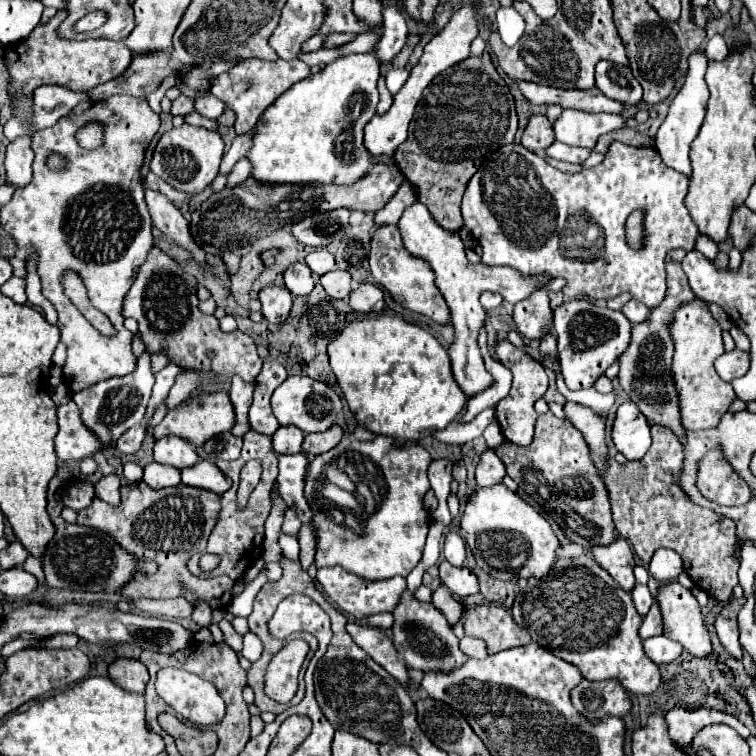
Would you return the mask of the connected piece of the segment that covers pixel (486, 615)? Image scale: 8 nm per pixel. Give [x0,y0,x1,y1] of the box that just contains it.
[464,606,530,652]

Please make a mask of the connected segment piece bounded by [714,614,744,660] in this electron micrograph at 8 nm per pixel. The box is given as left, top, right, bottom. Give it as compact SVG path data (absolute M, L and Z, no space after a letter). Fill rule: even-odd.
M716 614L716 620L714 620L714 626L716 626L716 632L718 632L718 638L722 642L722 646L726 648L726 652L736 658L736 660L742 660L744 652L742 652L742 646L740 646L739 630L736 626L736 620L728 620L724 618L722 614Z

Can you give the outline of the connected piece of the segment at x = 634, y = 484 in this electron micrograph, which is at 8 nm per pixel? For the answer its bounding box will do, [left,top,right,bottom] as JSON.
[604,424,738,602]

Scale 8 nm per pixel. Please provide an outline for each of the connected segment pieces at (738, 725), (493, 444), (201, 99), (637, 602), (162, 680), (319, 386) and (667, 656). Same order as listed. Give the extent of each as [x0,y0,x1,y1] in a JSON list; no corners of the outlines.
[[666,708,751,748],[482,421,504,449],[194,93,225,120],[630,584,654,616],[157,667,224,726],[272,374,342,434],[644,636,682,666]]

